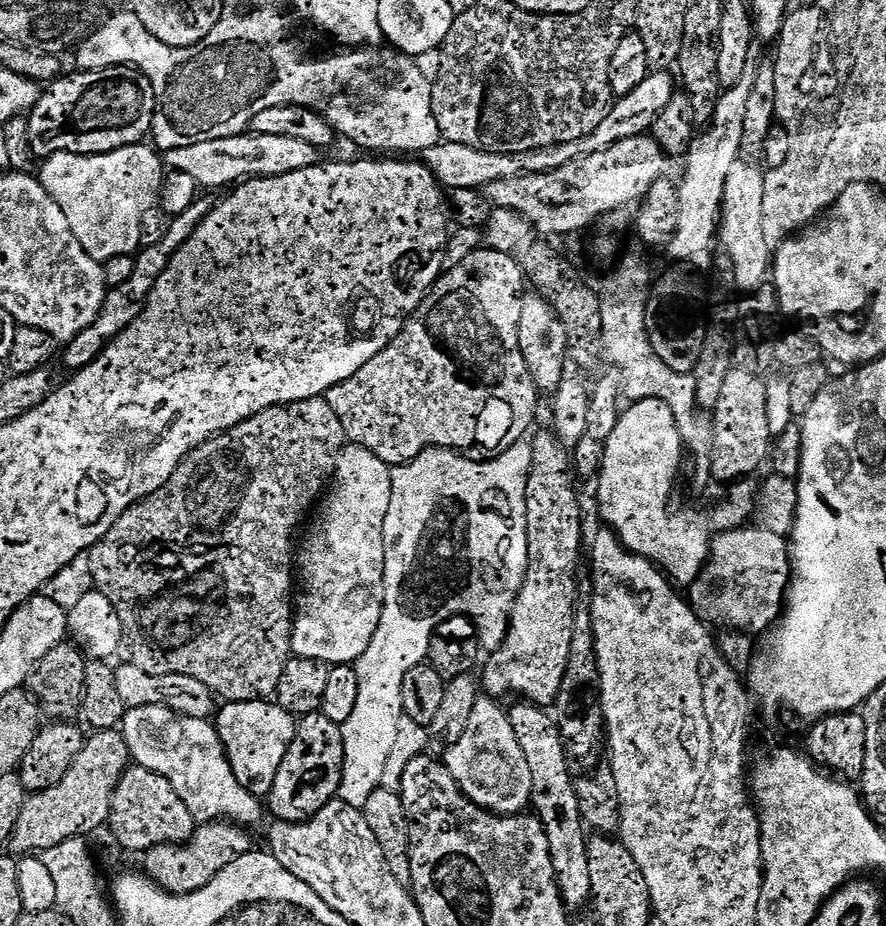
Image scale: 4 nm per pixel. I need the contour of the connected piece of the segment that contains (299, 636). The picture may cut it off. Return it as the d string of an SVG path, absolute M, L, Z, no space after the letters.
M355 446L346 448L335 457L334 475L319 505L320 513L304 541L299 541L294 556L298 591L294 596L290 652L324 666L351 665L364 652L380 619L379 607L372 605L372 583L377 583L382 556L377 541L375 544L372 539L377 539L384 527L390 468L373 452Z

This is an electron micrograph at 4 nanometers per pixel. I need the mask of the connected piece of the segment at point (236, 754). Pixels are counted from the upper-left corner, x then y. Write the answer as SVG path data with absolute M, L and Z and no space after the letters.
M264 698L228 702L223 707L221 712L219 709L215 713L214 727L234 778L249 790L255 789L255 784L263 785L271 781L278 761L284 756L296 732L297 721L285 708L275 702L267 704Z

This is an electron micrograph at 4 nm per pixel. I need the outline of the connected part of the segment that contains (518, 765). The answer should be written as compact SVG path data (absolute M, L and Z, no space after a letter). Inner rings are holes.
M492 698L477 699L462 735L447 745L443 767L451 783L473 804L482 805L485 813L515 816L523 813L527 804L529 807L532 779L528 776L526 760L510 747L513 739L507 711L496 704L499 703ZM496 803L500 803L497 808Z

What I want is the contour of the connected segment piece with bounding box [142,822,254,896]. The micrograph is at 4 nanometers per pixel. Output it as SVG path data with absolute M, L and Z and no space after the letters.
M204 822L197 828L200 829L193 836L191 833L183 842L159 844L143 853L143 875L147 876L156 887L174 896L185 896L191 892L197 892L202 890L202 886L209 884L237 856L246 856L253 851L254 844L251 838L243 836L240 833L243 831L231 823Z

